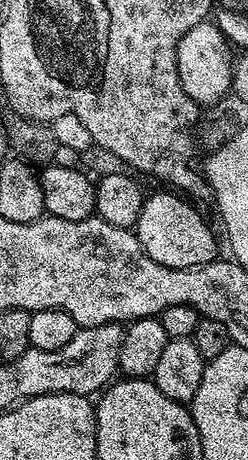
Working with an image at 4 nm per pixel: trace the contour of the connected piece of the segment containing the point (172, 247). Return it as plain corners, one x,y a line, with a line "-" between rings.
163,191
146,198
141,207
141,215
133,230
141,247
157,263
174,269
188,269
216,260
219,245
215,233
207,226
207,221
178,192

